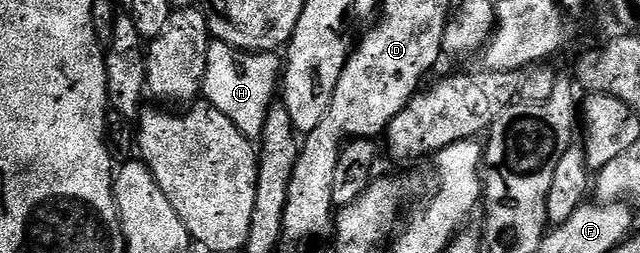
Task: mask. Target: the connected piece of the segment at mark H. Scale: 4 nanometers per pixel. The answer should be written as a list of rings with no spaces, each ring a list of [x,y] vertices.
[[[211,41],[201,97],[216,107],[248,139],[261,139],[264,120],[275,105],[284,62],[277,53],[252,54],[234,49],[226,42]]]

